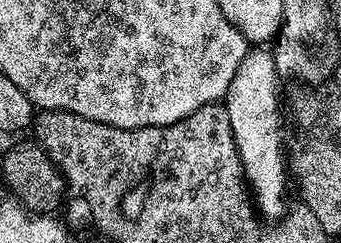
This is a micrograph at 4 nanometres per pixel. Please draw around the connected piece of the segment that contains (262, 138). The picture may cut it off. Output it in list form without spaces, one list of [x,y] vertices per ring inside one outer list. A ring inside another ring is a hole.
[[[253,47],[250,48],[249,52],[245,54],[243,63],[239,63],[239,71],[235,71],[235,79],[231,79],[231,87],[223,98],[223,104],[225,110],[227,111],[227,119],[231,119],[231,131],[233,132],[233,138],[235,139],[235,147],[237,148],[237,154],[239,159],[243,163],[243,171],[245,172],[245,180],[247,182],[248,188],[251,190],[252,196],[255,198],[256,208],[259,210],[260,216],[265,219],[268,217],[277,217],[276,219],[281,219],[286,216],[287,205],[285,209],[285,177],[287,181],[287,161],[283,156],[283,133],[281,137],[281,117],[283,121],[283,113],[277,110],[277,84],[279,84],[279,78],[277,75],[277,68],[273,62],[272,52],[265,47]]]

